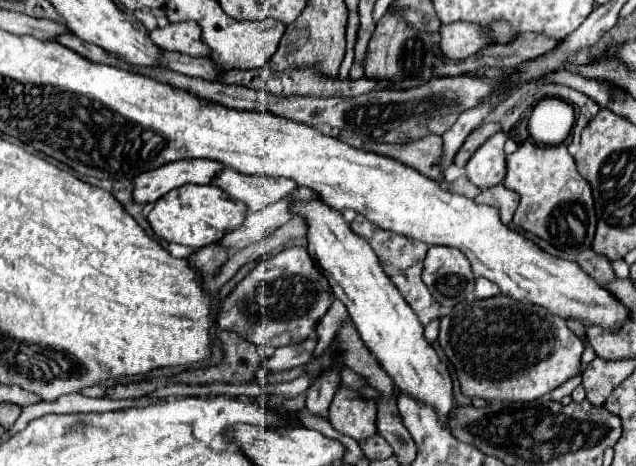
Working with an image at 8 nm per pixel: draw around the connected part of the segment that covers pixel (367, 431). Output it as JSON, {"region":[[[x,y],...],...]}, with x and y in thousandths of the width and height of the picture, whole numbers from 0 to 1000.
{"region":[[[531,837],[519,867],[519,910],[541,936],[572,944],[594,931],[591,918],[594,867],[569,850],[550,854],[550,837]]]}

